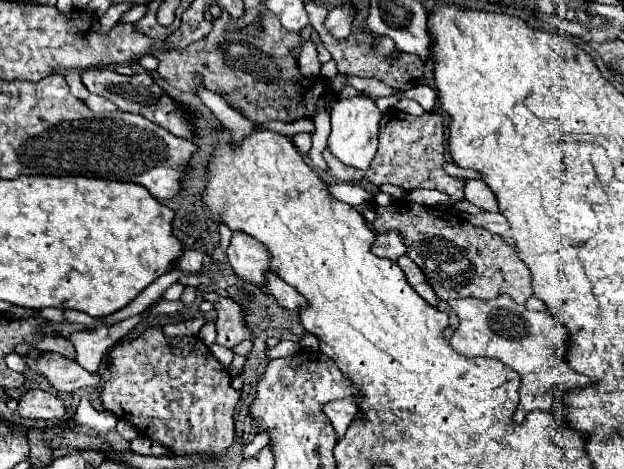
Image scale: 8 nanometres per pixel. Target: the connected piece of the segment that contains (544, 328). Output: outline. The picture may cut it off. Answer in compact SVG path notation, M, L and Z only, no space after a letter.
M507 295L489 299L489 301L473 299L473 297L467 297L467 299L449 299L447 303L453 309L453 313L459 317L459 327L457 327L457 331L453 333L453 337L449 341L451 347L457 353L461 353L465 357L493 357L493 359L499 359L509 369L513 369L513 371L517 371L521 375L521 387L519 387L521 401L519 401L519 407L515 411L515 423L521 423L525 419L525 415L531 413L531 411L535 411L535 409L547 411L547 409L557 407L561 403L563 395L569 393L571 389L579 389L579 387L595 383L595 379L591 379L587 375L581 375L581 373L577 373L577 371L573 371L569 367L569 363L565 359L567 349L569 349L569 333L557 321L557 317L551 315L549 311L541 311L541 313L527 311L523 305L517 305L515 301L511 301Z

